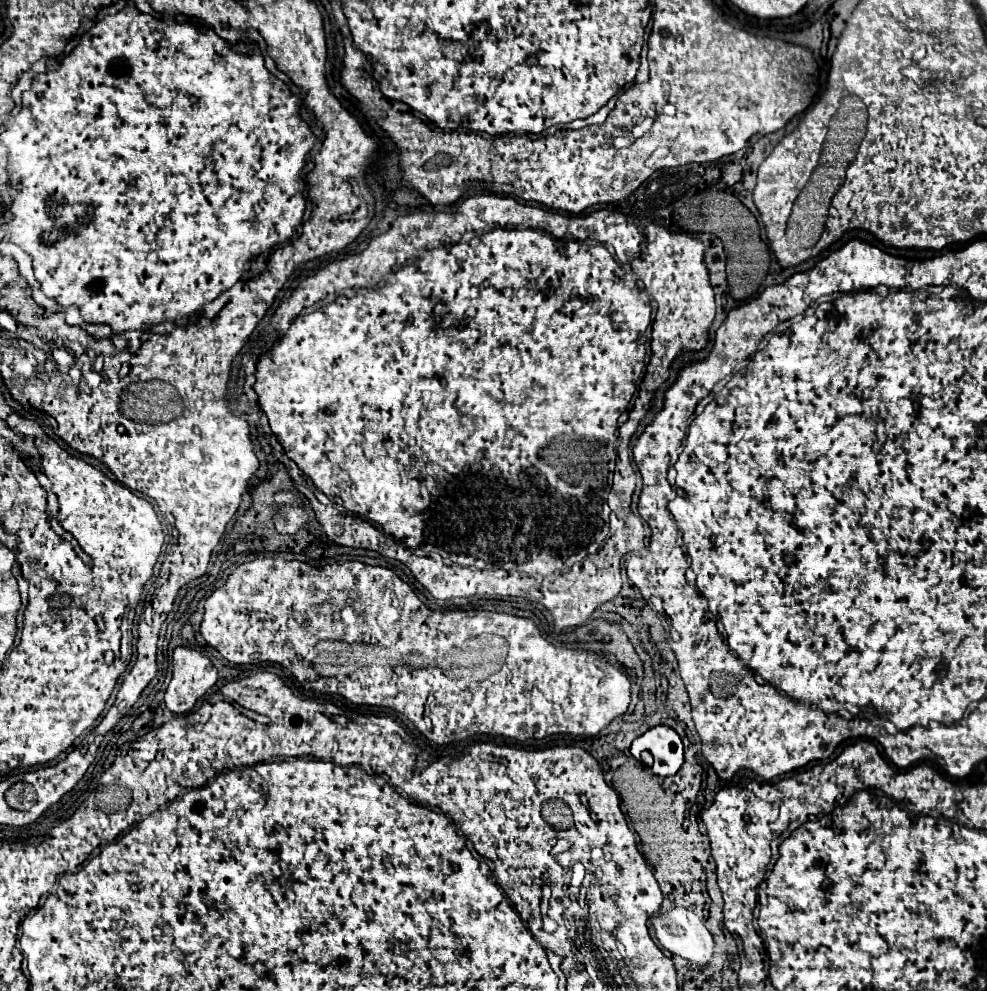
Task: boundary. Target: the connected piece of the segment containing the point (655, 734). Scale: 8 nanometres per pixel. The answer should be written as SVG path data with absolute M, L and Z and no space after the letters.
M654 726L640 738L636 738L630 746L630 752L634 758L640 758L640 752L650 750L654 756L652 772L656 776L674 776L682 762L684 762L684 750L680 736L670 726Z

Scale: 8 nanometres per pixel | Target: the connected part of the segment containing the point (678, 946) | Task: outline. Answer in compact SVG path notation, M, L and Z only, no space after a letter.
M674 908L652 920L658 942L698 966L708 966L714 956L714 940L704 922L686 908Z

